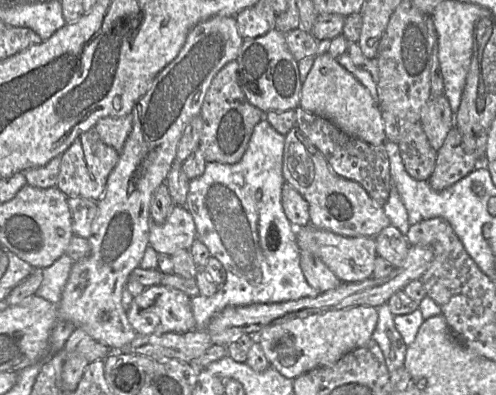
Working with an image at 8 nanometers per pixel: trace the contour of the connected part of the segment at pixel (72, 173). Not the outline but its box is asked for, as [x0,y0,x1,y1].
[56,128,119,202]

